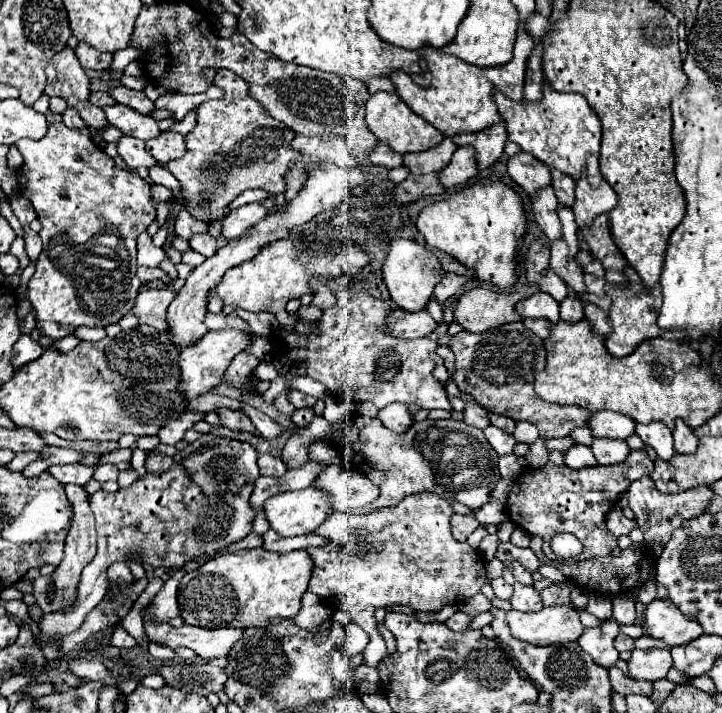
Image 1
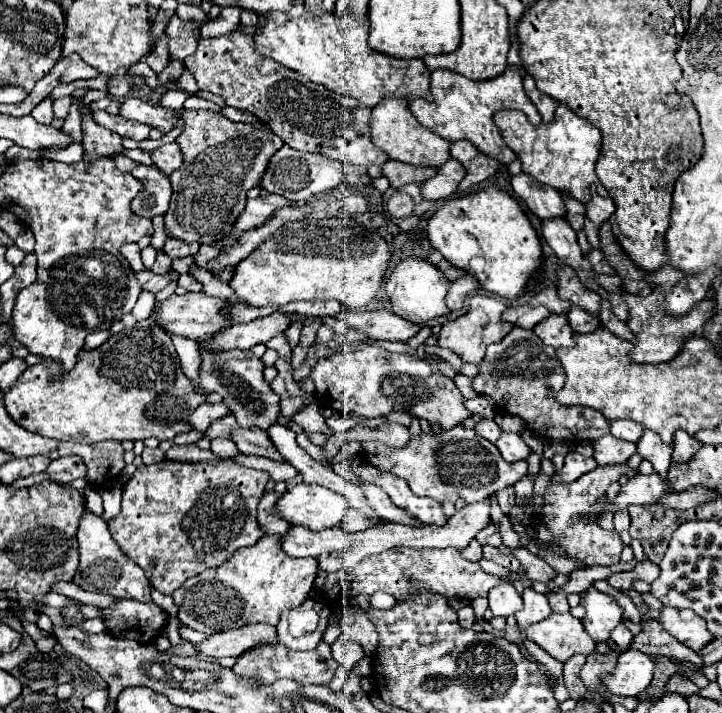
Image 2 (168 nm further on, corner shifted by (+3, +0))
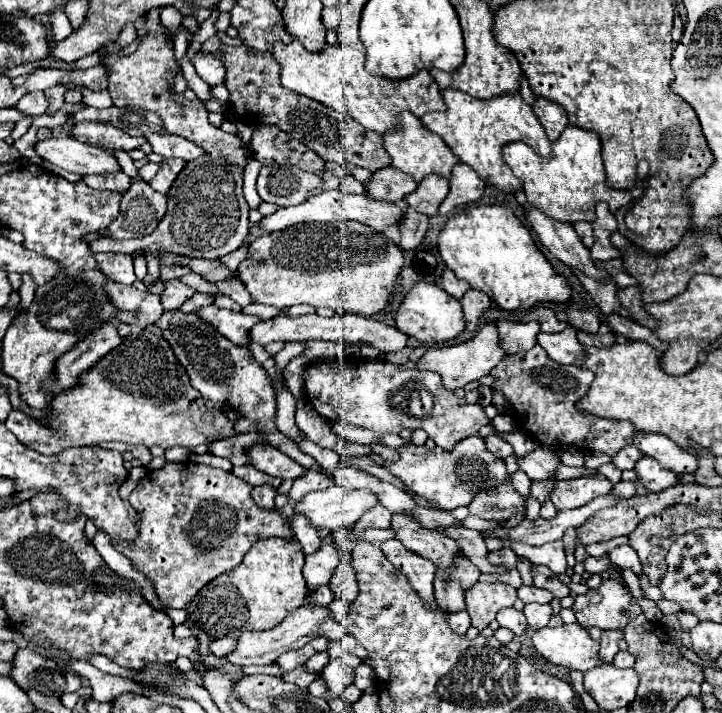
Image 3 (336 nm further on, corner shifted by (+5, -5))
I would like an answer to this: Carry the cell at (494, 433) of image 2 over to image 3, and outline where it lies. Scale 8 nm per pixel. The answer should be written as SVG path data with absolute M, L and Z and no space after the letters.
M492 435L492 437L486 437L486 447L500 459L506 459L508 455L514 455L514 449L510 443L506 443L500 435Z

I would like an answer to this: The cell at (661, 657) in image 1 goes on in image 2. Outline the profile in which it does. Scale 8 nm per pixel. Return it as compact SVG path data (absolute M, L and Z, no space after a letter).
M626 650L618 656L614 672L606 674L602 682L616 696L638 696L650 686L654 666L652 656L638 650Z

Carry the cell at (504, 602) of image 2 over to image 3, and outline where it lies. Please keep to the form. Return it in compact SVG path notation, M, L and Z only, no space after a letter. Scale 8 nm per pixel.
M508 607L508 609L500 611L496 619L498 619L500 627L510 629L514 635L524 635L526 629L528 629L528 623L524 619L524 613L522 611L516 611L514 607Z

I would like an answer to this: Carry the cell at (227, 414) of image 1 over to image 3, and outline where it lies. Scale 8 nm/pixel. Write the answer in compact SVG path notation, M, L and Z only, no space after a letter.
M260 445L260 447L252 447L250 451L252 455L252 465L272 477L280 477L280 479L292 479L296 481L298 477L302 477L306 471L304 467L300 467L296 461L288 459L282 451L278 451L272 445Z

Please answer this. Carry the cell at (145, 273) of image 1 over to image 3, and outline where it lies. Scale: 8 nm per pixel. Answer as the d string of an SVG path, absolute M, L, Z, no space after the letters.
M176 279L176 281L172 281L172 283L166 283L164 293L160 295L160 297L162 297L162 307L164 307L164 311L178 309L178 307L180 307L186 299L190 299L192 295L194 295L194 289Z

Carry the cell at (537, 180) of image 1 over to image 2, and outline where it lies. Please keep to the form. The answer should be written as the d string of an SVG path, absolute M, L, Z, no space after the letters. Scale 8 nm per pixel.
M520 172L520 174L512 176L510 182L512 182L514 192L542 220L552 218L552 216L564 216L564 212L566 212L564 210L564 202L560 198L560 192L554 190L552 186L546 186L546 184L534 180L526 172Z

